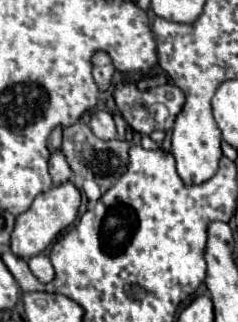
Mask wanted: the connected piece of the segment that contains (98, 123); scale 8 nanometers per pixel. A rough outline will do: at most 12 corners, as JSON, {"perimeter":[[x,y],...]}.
{"perimeter":[[95,112],[89,128],[101,140],[117,138],[109,112]]}

